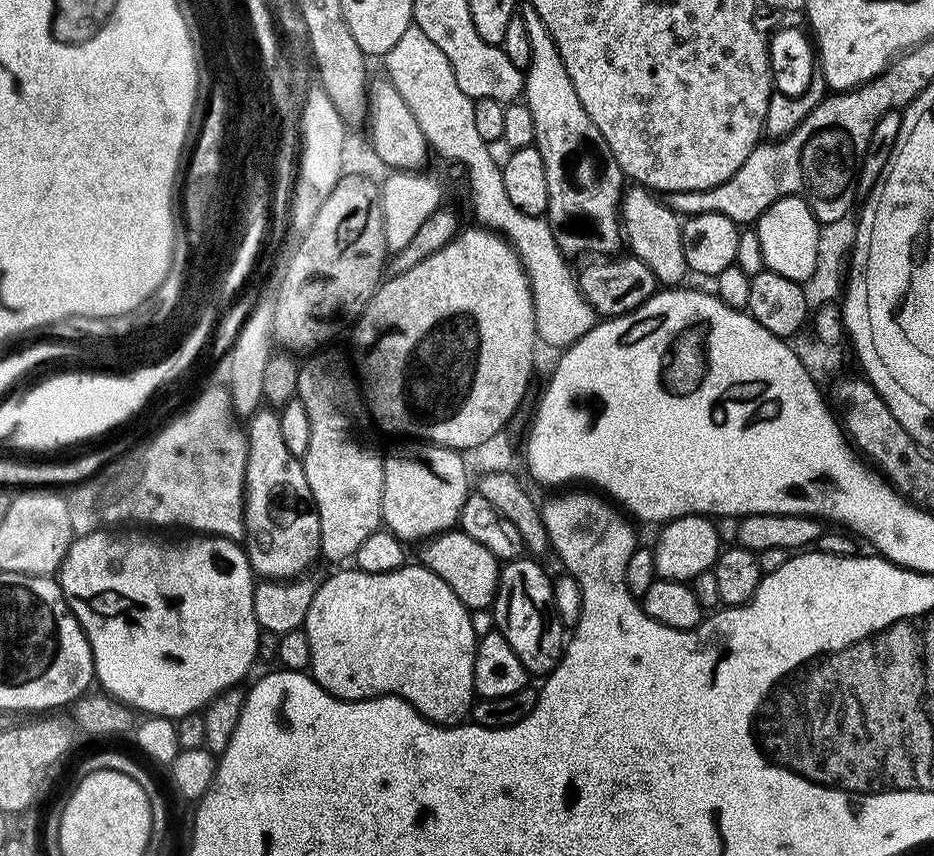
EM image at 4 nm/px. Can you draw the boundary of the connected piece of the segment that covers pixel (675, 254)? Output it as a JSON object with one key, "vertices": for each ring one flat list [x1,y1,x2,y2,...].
{"vertices":[[642,186,629,187,621,199,622,228,631,253,645,261,654,271,656,281,663,287,677,287,688,275,690,265,685,258,683,223,665,201]]}

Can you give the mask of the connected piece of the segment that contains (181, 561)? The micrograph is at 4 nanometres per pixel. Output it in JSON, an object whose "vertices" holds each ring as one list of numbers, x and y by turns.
{"vertices":[[92,532,89,536,80,536,77,535,73,539,72,544,69,546,69,550,65,555,64,560,61,562,58,569,58,583,62,594,64,595,64,600,68,604,68,609,76,615,76,621,82,626,82,630,86,634,88,639,88,645,92,651,92,661,96,667,94,676,98,681,98,684,101,684,103,691,107,695,113,696,115,700,120,701,122,704,128,705,129,708,135,710,140,714,151,714,154,716,167,716,169,718,179,718,190,714,191,712,201,711,208,703,210,703,213,698,219,694,219,692,224,692,228,688,237,687,241,683,240,679,247,674,248,671,252,668,252,663,257,663,258,653,260,650,260,634,261,626,259,622,254,618,254,594,252,589,254,587,254,573,252,570,252,563,248,560,248,553,237,541,228,540,225,536,206,536,203,534,192,534,187,537,189,540,176,540,171,544,168,540,155,540,152,536,111,536,108,532]]}

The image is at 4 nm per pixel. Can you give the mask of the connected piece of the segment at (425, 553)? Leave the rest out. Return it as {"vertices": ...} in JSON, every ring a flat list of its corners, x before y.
{"vertices":[[453,530,433,536,421,548,424,549,418,557,419,563,434,574,438,574,438,578,442,578,442,582,446,582,450,590,454,590,454,594,468,609,491,609,492,603,496,601,502,564,494,554,490,554,490,550,486,550,486,546,482,546,482,542,474,542,470,534]]}

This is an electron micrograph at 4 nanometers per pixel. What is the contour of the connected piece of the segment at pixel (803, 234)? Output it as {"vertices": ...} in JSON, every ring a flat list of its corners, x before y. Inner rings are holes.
{"vertices":[[787,196,770,205,754,225,758,242,762,242,765,269,782,274,782,278,808,280,814,272,820,227,810,206,800,196]]}

